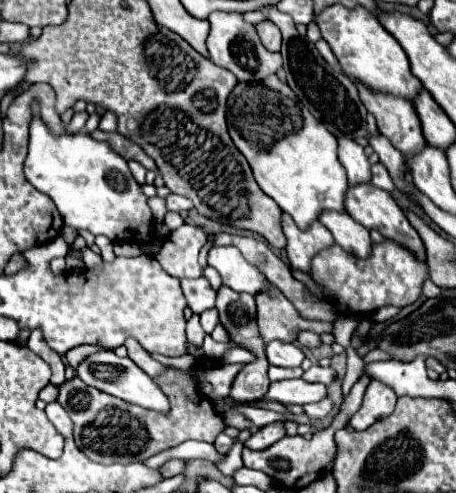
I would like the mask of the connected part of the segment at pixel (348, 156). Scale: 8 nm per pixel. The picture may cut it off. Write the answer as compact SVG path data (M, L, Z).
M340 137L338 145L340 145L338 159L348 173L348 181L352 185L360 185L360 183L370 185L370 161L368 161L362 145L358 145L350 137Z

